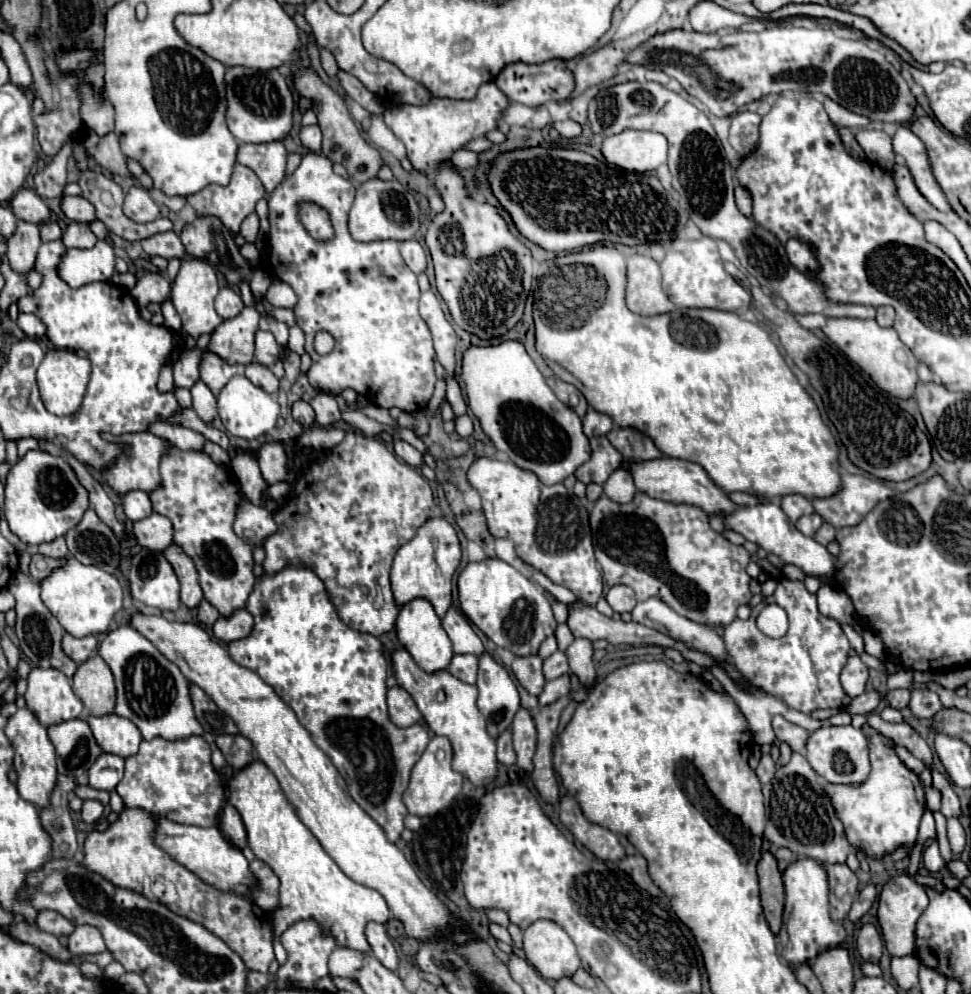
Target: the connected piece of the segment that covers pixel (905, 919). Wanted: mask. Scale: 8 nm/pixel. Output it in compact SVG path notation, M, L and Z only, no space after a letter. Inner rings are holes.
M897 875L883 885L881 895L879 895L877 919L879 919L881 933L885 937L887 951L891 955L903 957L903 955L915 953L915 925L917 925L921 913L927 909L927 905L929 905L929 897L927 897L925 887L909 875Z

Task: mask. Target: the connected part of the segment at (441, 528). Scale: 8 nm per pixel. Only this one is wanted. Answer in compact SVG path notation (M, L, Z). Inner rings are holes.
M429 519L417 535L403 545L393 561L391 567L391 591L395 597L395 603L401 607L413 599L427 599L435 613L443 617L447 609L451 607L451 581L461 563L461 547L455 529L443 519Z

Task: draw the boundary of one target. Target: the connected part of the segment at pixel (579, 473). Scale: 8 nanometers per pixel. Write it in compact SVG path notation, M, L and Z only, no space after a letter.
M607 437L591 439L591 449L593 449L593 455L591 455L589 463L581 465L575 471L575 477L579 481L583 481L585 485L587 483L599 483L599 485L603 485L605 479L617 467L621 467L621 453L607 441Z

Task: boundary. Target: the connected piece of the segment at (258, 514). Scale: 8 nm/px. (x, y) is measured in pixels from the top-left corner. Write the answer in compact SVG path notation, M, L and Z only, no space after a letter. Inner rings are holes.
M241 497L233 531L250 545L261 545L265 537L277 531L277 525L263 505L253 505L247 497Z

